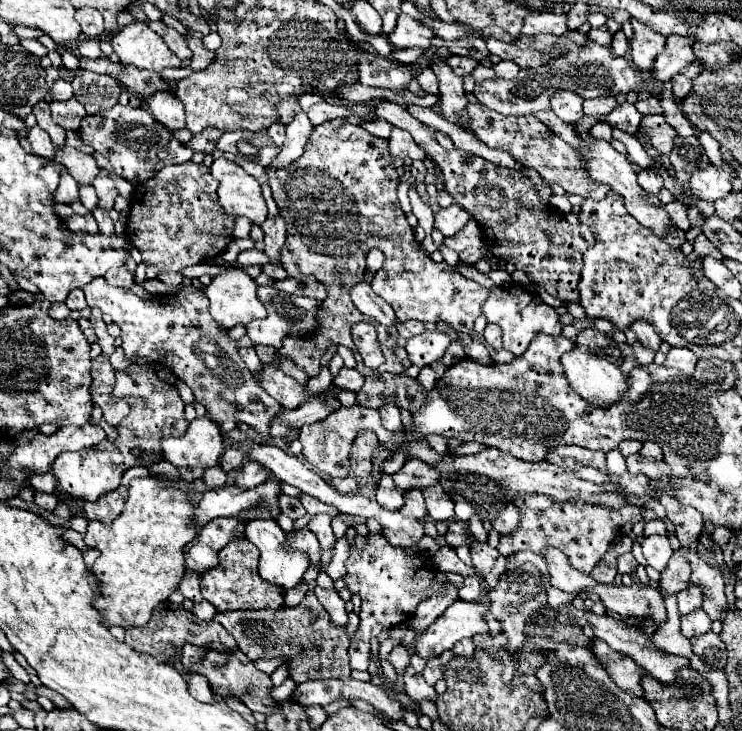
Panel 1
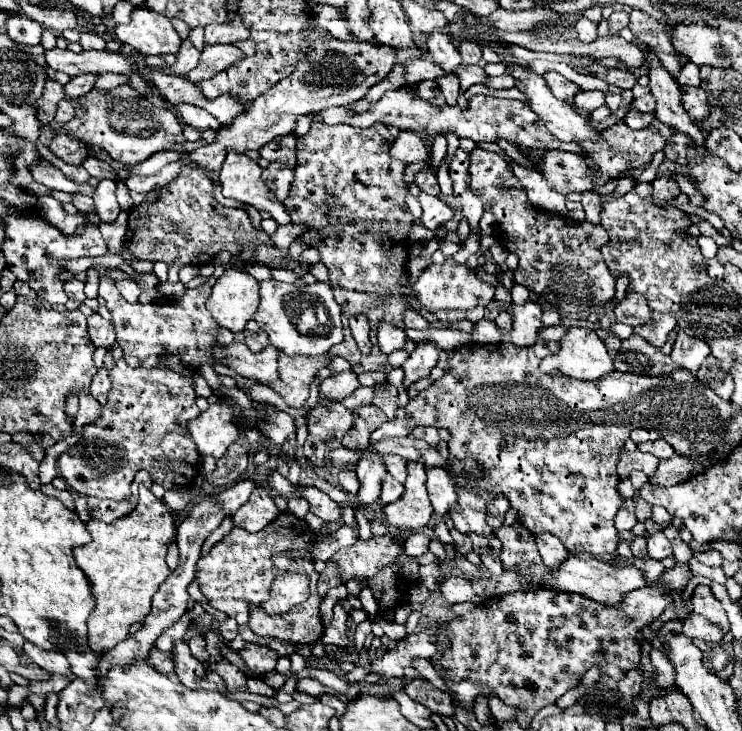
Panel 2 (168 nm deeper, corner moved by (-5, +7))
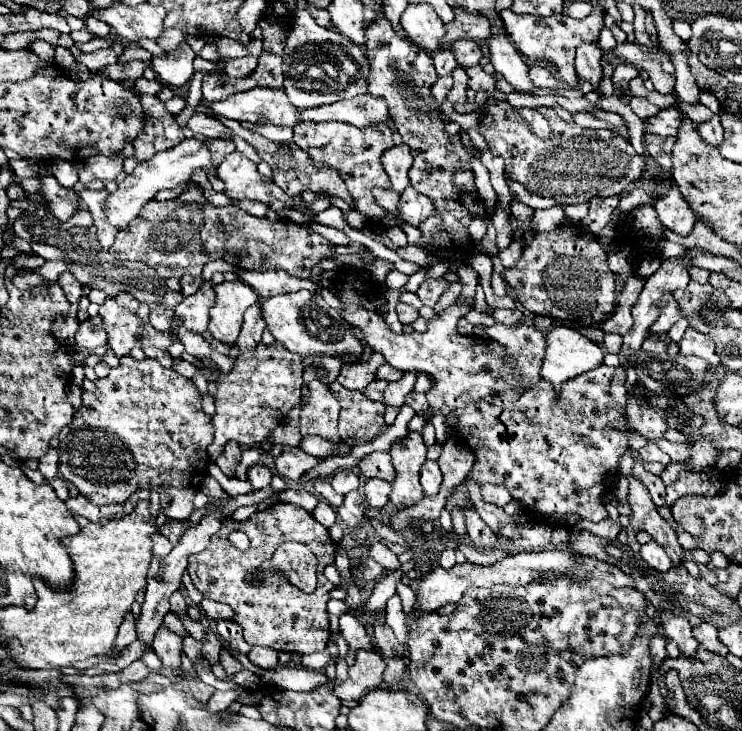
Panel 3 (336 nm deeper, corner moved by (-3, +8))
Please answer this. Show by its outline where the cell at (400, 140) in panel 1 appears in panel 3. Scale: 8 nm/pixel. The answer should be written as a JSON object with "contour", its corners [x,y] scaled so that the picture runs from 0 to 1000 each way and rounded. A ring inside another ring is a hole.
{"contour":[[[534,198],[515,212],[515,226],[518,226],[520,237],[526,239],[531,261],[539,264],[553,253],[550,234],[555,228],[555,220],[558,220],[558,215],[555,215],[555,207],[550,204],[550,198]]]}

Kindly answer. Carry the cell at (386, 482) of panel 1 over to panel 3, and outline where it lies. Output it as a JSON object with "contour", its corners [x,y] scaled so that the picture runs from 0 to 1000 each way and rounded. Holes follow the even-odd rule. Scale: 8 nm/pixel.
{"contour":[[[493,658],[491,661],[491,677],[493,677],[496,691],[504,696],[518,694],[523,688],[526,669],[528,669],[528,663],[520,658]]]}

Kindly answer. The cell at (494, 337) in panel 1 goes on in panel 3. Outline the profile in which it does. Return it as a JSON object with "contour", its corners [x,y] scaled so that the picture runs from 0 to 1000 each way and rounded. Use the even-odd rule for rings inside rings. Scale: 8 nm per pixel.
{"contour":[[[668,423],[663,431],[671,442],[682,442],[682,445],[695,445],[704,436],[704,425],[698,423]]]}

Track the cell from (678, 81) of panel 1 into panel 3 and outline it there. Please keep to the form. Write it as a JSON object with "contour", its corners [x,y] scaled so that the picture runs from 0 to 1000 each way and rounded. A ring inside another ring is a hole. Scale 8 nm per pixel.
{"contour":[[[965,157],[962,163],[957,163],[954,168],[941,171],[941,182],[943,182],[943,187],[946,187],[954,198],[960,198],[960,201],[970,201],[970,196],[976,193],[976,176],[973,176],[973,171],[970,171],[968,157]]]}

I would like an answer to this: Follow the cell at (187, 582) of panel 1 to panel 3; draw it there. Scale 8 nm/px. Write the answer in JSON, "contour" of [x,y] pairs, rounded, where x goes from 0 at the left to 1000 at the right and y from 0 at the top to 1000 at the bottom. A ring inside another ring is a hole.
{"contour":[[[210,729],[210,732],[205,732],[205,751],[208,751],[208,756],[210,759],[226,759],[226,754],[232,751],[232,743],[221,735],[221,732],[216,732],[216,729]]]}

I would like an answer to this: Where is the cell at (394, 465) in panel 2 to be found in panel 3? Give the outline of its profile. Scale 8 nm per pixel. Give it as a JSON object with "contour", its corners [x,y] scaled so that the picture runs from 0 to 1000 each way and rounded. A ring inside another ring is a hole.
{"contour":[[[499,620],[496,625],[491,625],[485,633],[485,647],[499,655],[499,653],[509,653],[518,658],[528,658],[531,647],[528,647],[528,628],[523,625],[523,620]]]}

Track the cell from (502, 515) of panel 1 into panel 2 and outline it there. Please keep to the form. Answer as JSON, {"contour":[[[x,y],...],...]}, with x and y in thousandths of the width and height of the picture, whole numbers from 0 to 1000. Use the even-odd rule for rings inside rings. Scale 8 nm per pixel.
{"contour":[[[674,677],[674,681],[671,681],[671,684],[660,687],[660,692],[658,692],[658,700],[660,700],[660,703],[666,703],[666,706],[679,706],[686,695],[686,684],[682,684],[682,681],[679,681],[679,677]]]}

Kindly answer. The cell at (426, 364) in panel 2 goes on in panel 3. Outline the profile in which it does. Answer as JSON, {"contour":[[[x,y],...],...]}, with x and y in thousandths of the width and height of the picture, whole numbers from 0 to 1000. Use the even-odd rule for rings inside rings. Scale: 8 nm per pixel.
{"contour":[[[547,508],[539,521],[526,524],[526,527],[518,532],[518,546],[515,546],[515,551],[518,551],[520,557],[528,557],[528,560],[539,562],[539,557],[544,554],[547,540],[555,535],[558,524],[561,524],[561,510],[558,510],[558,508]]]}

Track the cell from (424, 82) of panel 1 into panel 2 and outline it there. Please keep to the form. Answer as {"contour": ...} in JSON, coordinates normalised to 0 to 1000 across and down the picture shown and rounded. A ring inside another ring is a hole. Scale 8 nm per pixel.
{"contour":[[[598,101],[598,104],[590,104],[590,107],[588,107],[588,115],[590,115],[590,120],[596,123],[601,140],[615,142],[615,134],[617,134],[617,126],[620,126],[617,104],[615,104],[615,101]]]}

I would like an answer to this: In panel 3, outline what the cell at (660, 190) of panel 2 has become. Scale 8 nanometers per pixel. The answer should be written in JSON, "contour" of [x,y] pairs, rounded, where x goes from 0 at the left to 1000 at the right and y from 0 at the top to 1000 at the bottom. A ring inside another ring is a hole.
{"contour":[[[906,253],[906,259],[900,261],[898,269],[884,275],[881,286],[887,291],[887,302],[898,313],[903,313],[919,324],[930,321],[938,302],[933,297],[933,289],[927,286],[927,278],[922,275],[919,264],[911,259],[911,253]]]}

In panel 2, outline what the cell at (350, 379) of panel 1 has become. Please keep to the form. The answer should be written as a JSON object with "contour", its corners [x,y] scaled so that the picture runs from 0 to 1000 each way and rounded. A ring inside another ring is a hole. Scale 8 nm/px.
{"contour":[[[491,509],[491,512],[482,512],[482,523],[491,525],[491,528],[504,528],[509,523],[518,523],[520,520],[520,512],[512,512],[512,509]]]}

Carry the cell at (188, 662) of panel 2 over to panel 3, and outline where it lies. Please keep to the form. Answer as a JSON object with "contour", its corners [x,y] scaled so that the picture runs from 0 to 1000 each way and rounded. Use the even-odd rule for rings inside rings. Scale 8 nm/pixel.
{"contour":[[[216,858],[210,863],[210,871],[205,877],[208,893],[216,899],[216,904],[232,915],[243,912],[243,891],[245,891],[245,871],[240,871],[226,858]]]}

